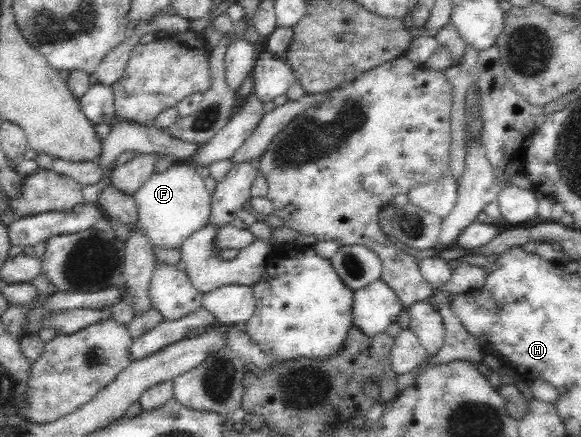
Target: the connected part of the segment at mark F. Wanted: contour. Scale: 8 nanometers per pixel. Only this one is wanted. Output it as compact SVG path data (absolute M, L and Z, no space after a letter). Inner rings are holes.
M175 161L164 172L151 174L133 195L138 224L154 249L180 251L183 242L211 220L211 193L197 169L185 162Z

